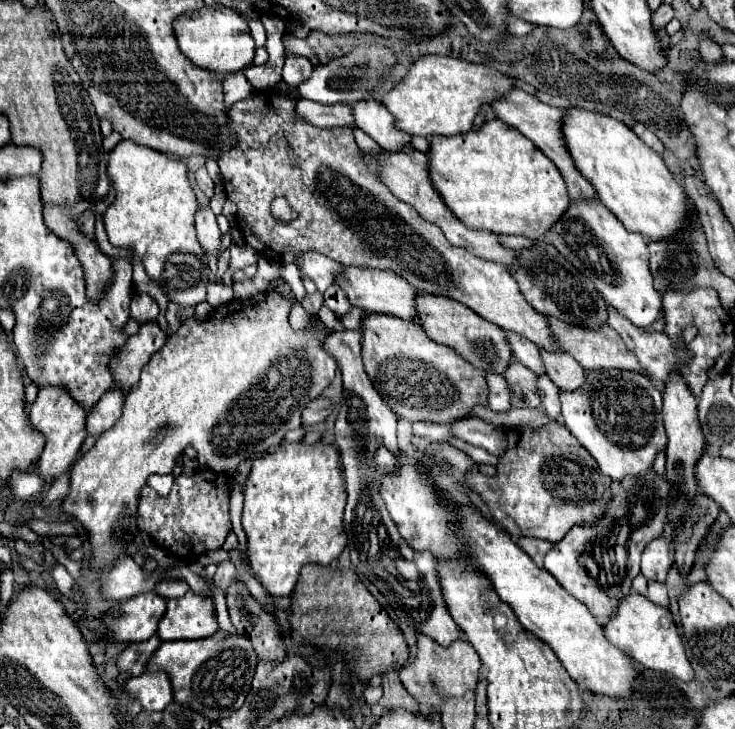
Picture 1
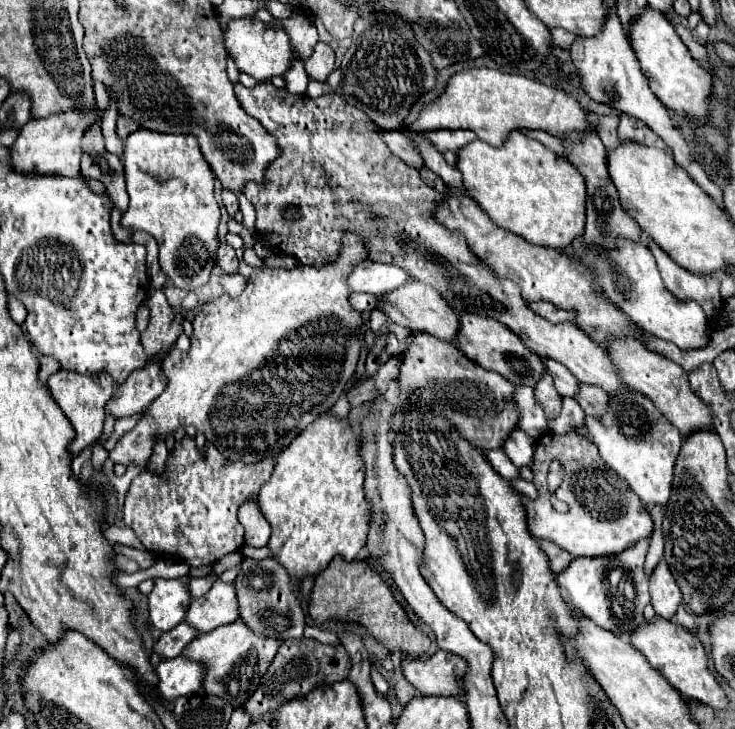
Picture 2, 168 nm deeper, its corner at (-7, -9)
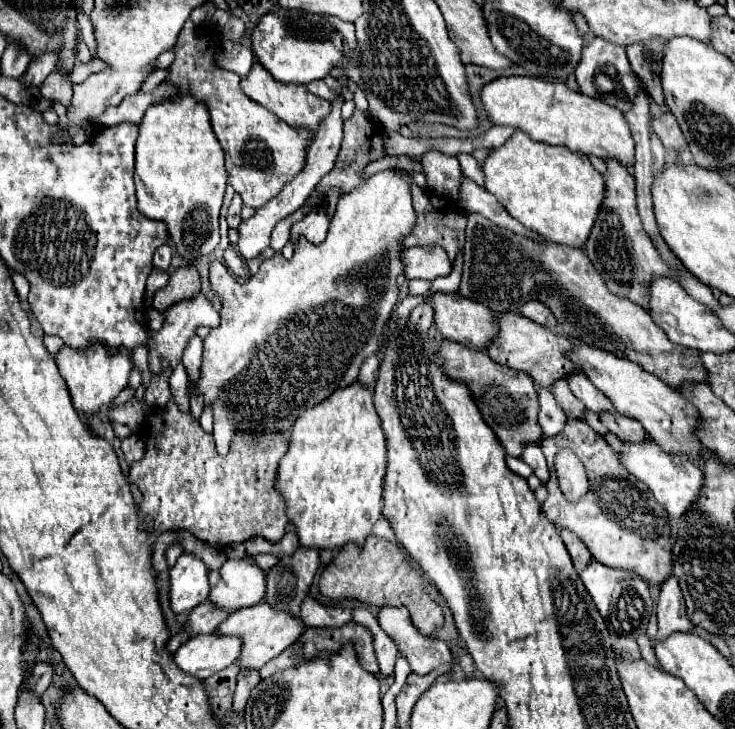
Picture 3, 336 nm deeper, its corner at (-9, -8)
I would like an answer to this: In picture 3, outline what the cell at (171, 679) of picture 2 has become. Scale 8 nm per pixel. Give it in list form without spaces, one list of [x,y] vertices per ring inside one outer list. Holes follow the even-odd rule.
[[[216,633],[198,635],[180,645],[174,653],[174,661],[184,673],[204,681],[236,661],[240,655],[240,643],[242,641],[238,637]]]

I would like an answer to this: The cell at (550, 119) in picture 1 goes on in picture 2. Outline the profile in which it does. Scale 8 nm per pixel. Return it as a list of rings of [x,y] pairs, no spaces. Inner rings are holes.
[[[586,134],[582,142],[564,142],[570,148],[568,160],[584,174],[588,198],[586,198],[586,230],[584,230],[584,242],[588,246],[602,246],[602,250],[614,250],[618,238],[628,238],[634,242],[640,242],[642,230],[638,228],[636,220],[622,208],[618,200],[618,190],[608,174],[608,150],[604,148],[598,134]]]

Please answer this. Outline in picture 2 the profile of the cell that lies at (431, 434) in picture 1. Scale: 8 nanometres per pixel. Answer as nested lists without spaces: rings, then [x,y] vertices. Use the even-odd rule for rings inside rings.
[[[498,448],[498,450],[486,450],[484,452],[486,458],[492,462],[492,468],[506,480],[514,480],[518,478],[518,468],[514,468],[514,464],[506,458],[506,454]]]

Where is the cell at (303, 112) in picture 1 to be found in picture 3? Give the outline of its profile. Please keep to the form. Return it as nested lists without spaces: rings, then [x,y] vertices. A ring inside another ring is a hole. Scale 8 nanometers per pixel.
[[[428,151],[420,157],[428,189],[436,195],[456,199],[460,189],[460,165],[454,155],[442,155],[438,151]]]

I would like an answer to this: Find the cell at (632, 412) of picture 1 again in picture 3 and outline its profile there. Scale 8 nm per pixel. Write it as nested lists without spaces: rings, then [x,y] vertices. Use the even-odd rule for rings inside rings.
[[[646,435],[644,441],[622,441],[622,451],[618,453],[622,465],[632,473],[638,481],[642,481],[654,495],[654,499],[672,515],[680,517],[686,513],[686,509],[692,505],[692,501],[698,497],[700,485],[702,485],[702,471],[696,463],[684,461],[684,457],[672,457],[672,453],[664,453],[652,437]],[[672,459],[680,459],[678,463]]]

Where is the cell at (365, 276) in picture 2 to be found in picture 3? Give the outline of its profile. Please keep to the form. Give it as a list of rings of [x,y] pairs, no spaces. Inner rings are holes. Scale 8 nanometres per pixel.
[[[438,245],[406,249],[402,251],[402,261],[404,261],[406,279],[434,281],[436,277],[444,277],[452,271],[452,263],[446,251]]]

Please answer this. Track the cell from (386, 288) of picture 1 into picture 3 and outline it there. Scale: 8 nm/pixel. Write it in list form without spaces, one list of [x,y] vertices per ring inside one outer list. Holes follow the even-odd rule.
[[[440,291],[428,295],[426,303],[432,305],[434,325],[442,333],[444,339],[450,339],[450,341],[462,343],[464,347],[472,347],[472,349],[480,349],[480,351],[484,351],[486,345],[492,341],[492,335],[496,333],[496,323],[494,323],[492,311],[486,305],[466,299],[466,297],[460,297],[460,295],[440,293]]]

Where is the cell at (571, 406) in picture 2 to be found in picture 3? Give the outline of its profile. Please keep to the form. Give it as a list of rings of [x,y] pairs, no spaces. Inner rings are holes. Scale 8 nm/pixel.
[[[584,411],[582,413],[582,417],[580,419],[584,419],[596,433],[600,433],[600,435],[604,435],[606,433],[606,427],[600,423],[600,419],[598,419],[598,415],[596,413],[592,413],[592,411]]]

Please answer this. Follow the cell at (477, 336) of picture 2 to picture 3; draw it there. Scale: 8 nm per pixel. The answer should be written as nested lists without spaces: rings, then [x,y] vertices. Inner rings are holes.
[[[504,313],[504,315],[496,315],[496,325],[498,325],[498,333],[494,337],[494,341],[490,341],[486,353],[492,361],[516,369],[516,371],[524,371],[532,377],[534,385],[538,387],[552,387],[552,383],[560,377],[570,375],[572,371],[576,371],[576,367],[570,363],[570,359],[566,359],[566,351],[570,349],[570,341],[566,335],[562,333],[554,333],[544,329],[542,325],[536,325],[534,321],[526,319],[520,313]]]

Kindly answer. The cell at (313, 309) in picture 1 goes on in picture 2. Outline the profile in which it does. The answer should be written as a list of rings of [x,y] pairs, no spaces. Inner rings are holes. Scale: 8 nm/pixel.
[[[346,230],[346,234],[342,234],[342,248],[334,262],[326,266],[298,264],[292,270],[258,268],[248,278],[242,294],[220,294],[204,302],[192,322],[194,334],[190,350],[180,352],[178,348],[172,348],[162,362],[164,376],[168,378],[166,390],[150,404],[148,414],[118,440],[110,458],[124,466],[136,462],[148,468],[154,434],[166,436],[180,424],[194,424],[200,432],[206,432],[206,438],[212,440],[230,460],[252,464],[266,456],[278,456],[292,438],[312,422],[312,418],[318,418],[336,404],[346,382],[352,378],[362,352],[358,332],[364,330],[366,344],[374,344],[374,332],[348,302],[350,288],[346,284],[352,268],[366,258],[362,234]]]

